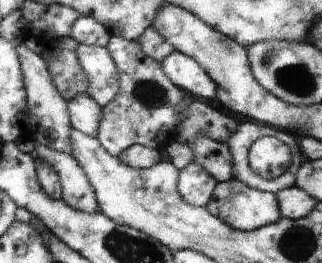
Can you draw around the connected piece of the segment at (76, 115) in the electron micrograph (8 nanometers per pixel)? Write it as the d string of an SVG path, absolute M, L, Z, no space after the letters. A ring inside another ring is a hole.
M79 94L78 97L70 99L67 102L67 111L74 129L97 136L103 108L90 95Z

